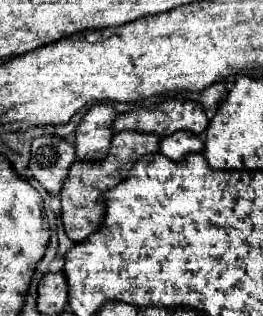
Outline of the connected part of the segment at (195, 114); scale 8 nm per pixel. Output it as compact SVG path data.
M164 100L151 108L136 107L128 114L120 114L112 130L136 130L158 134L160 138L178 130L190 130L202 134L208 128L204 108L194 100Z

